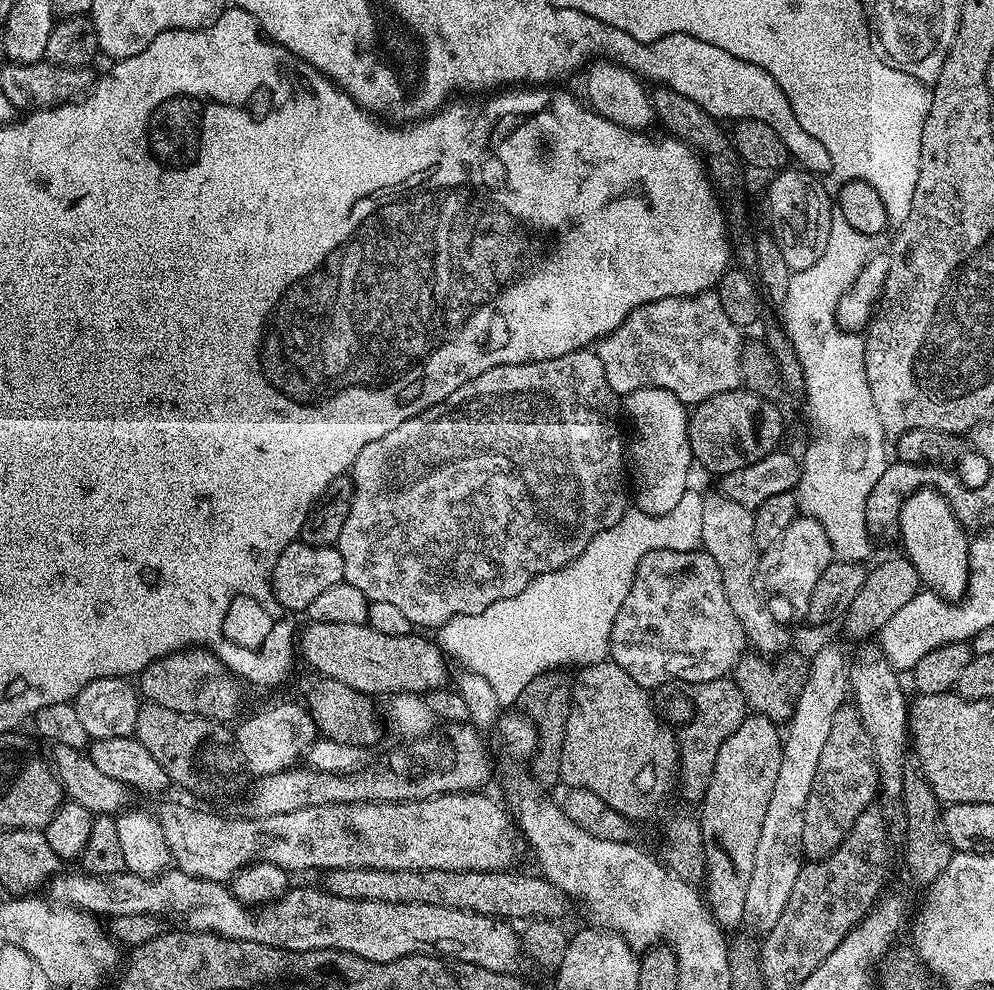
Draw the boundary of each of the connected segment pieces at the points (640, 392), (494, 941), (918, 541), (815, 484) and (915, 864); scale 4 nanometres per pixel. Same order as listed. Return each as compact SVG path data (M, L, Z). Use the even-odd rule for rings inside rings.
M644 388L634 390L625 395L622 400L622 412L632 423L632 444L630 440L630 460L636 465L631 465L630 472L636 475L634 480L634 504L637 509L651 516L670 514L678 502L682 502L684 493L689 491L688 475L694 469L690 438L688 437L689 409L674 394L668 390L656 388Z
M127 870L116 876L90 876L75 871L69 876L53 876L46 888L47 895L57 904L91 912L97 918L126 914L150 914L161 918L180 916L184 923L181 925L189 932L213 932L235 940L262 942L262 946L286 948L289 952L349 952L358 954L358 958L370 958L370 962L394 962L407 956L442 956L446 960L482 966L482 970L515 973L520 956L522 960L521 937L507 919L462 909L351 900L332 896L319 887L292 886L275 903L253 911L232 893L227 883L194 878L179 870L163 872L153 880Z
M919 488L912 494L900 511L899 535L904 536L903 555L918 570L920 583L927 591L953 602L966 595L970 536L941 492L934 488Z
M806 266L806 270L793 271L790 286L786 289L786 302L782 306L782 327L800 362L804 400L808 403L808 412L816 427L816 437L802 455L800 483L795 489L796 501L800 503L803 515L814 517L822 530L826 530L826 538L830 538L833 553L839 559L864 562L872 552L871 542L873 543L866 522L866 498L870 498L870 490L874 490L878 478L882 478L882 470L889 466L890 448L889 445L888 448L884 445L886 433L878 418L874 398L870 398L870 386L866 382L864 336L845 332L836 320L838 302L854 282L852 276L844 276L844 272L852 272L852 268Z
M908 766L904 769L904 864L908 872L923 886L932 885L950 866L950 858L953 854L952 843L944 835L942 823L942 805L940 799L934 794L934 790L921 776L915 767Z

